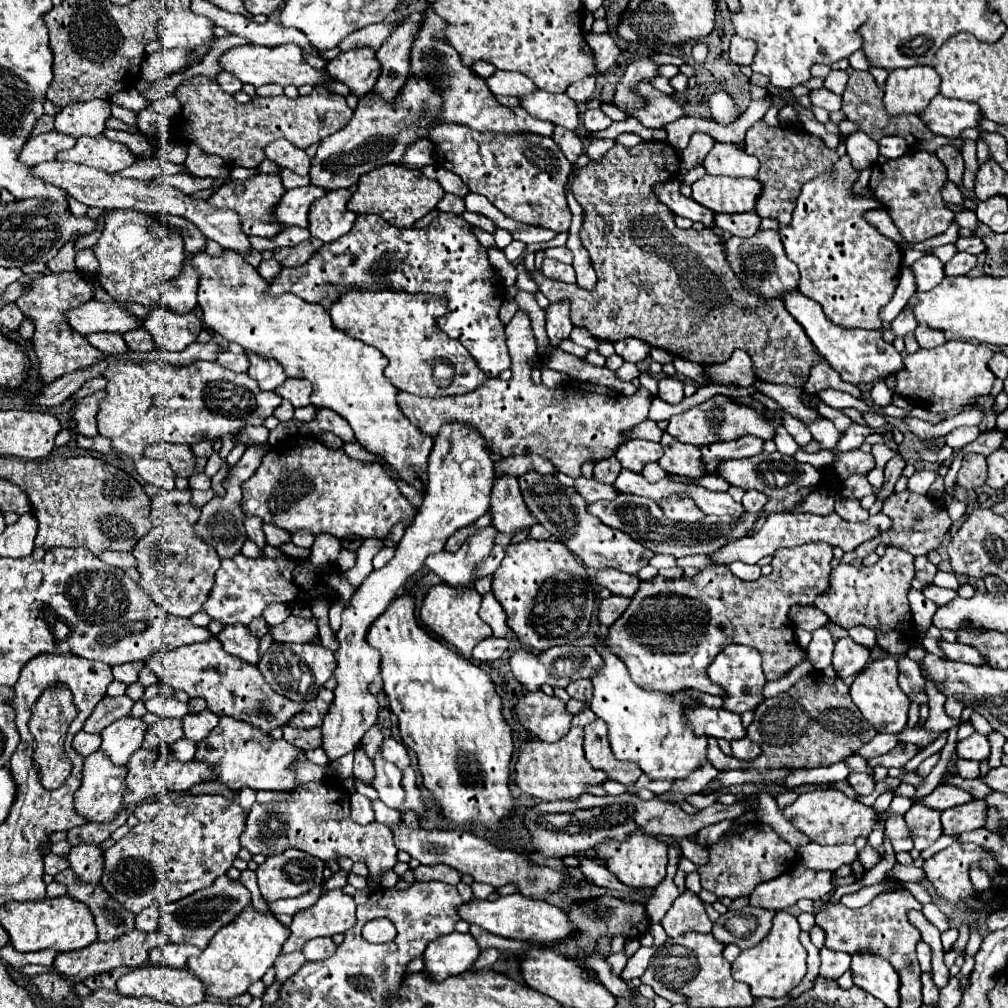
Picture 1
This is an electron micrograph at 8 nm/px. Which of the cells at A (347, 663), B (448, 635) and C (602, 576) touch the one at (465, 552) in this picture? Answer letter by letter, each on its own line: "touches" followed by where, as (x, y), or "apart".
A: touches (432, 554)
B: touches (456, 586)
C: apart

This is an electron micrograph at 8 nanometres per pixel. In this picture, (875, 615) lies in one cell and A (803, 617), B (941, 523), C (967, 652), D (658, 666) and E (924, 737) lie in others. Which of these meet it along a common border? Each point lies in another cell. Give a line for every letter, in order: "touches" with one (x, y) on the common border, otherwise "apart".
A: touches (823, 612)
B: touches (902, 549)
C: apart
D: touches (827, 591)
E: apart

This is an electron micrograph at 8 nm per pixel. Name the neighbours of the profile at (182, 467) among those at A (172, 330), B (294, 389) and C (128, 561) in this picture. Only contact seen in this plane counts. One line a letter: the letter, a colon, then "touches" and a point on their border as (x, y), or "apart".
A: apart
B: apart
C: apart

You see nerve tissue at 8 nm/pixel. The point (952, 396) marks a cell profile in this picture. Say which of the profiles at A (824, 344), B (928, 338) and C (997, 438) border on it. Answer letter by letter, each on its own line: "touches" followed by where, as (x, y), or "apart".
A: touches (904, 367)
B: touches (935, 347)
C: apart

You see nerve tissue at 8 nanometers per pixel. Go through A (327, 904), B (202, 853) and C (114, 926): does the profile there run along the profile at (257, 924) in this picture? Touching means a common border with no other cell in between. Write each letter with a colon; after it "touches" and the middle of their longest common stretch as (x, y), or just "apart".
A: touches (286, 940)
B: apart
C: apart

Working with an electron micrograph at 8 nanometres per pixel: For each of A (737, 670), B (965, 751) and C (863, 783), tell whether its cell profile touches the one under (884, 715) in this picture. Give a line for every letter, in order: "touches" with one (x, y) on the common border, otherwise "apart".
A: apart
B: apart
C: apart

